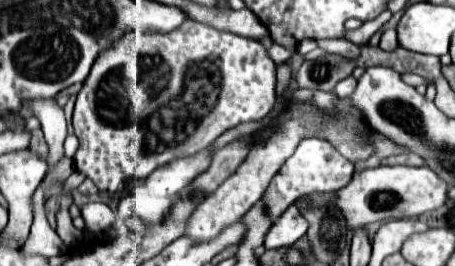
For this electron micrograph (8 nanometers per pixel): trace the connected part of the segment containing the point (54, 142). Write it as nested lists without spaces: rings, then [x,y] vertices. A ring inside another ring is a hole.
[[[33,100],[31,108],[33,108],[35,116],[41,120],[41,126],[45,132],[45,140],[49,146],[47,164],[51,170],[63,158],[63,140],[67,136],[67,124],[65,124],[63,108],[57,106],[55,100]]]

